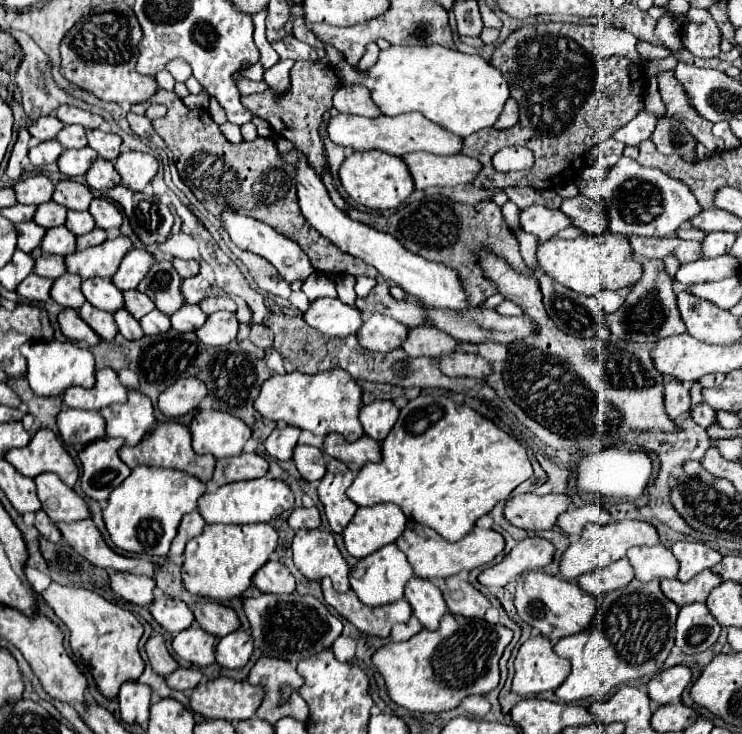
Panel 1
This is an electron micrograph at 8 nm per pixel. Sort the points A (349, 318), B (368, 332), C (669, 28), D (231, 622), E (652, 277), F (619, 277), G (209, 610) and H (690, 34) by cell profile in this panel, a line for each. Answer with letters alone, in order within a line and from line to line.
A
B
C
D G
E
F
H

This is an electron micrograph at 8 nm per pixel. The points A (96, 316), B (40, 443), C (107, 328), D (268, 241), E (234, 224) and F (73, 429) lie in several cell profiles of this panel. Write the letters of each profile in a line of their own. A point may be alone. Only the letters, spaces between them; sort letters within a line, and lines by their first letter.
A C
B
D E
F

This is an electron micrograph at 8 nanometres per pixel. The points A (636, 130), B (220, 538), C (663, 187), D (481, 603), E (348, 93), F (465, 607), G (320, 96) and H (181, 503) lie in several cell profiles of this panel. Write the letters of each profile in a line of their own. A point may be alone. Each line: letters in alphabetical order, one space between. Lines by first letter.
A
B
C
D F
E
G
H

